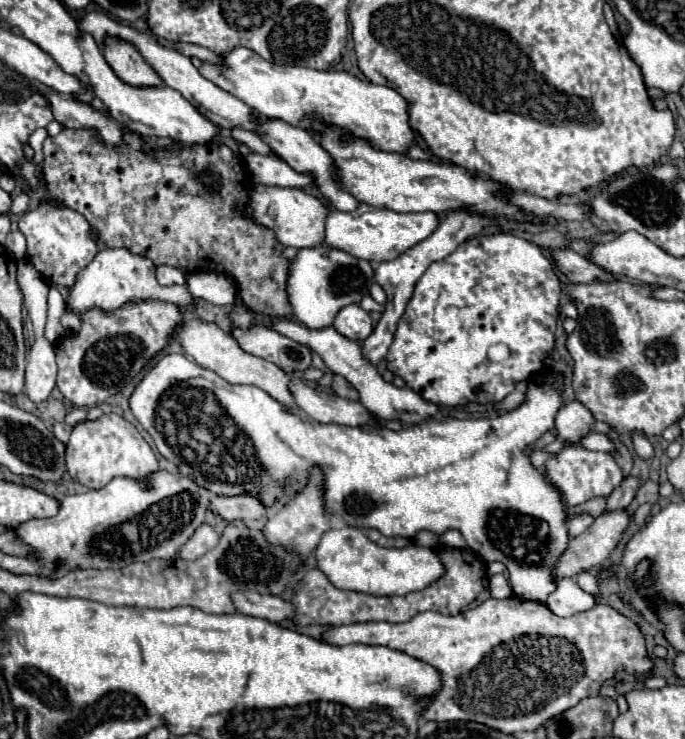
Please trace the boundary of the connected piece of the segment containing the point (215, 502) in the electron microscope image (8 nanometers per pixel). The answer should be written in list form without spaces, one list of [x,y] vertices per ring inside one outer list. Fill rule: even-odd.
[[[241,493],[235,497],[211,495],[211,505],[229,523],[237,519],[261,519],[271,509],[263,505],[263,501],[259,501],[259,495],[253,495],[253,493]]]

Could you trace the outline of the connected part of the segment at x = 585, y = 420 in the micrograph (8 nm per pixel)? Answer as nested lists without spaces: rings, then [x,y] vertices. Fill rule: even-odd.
[[[581,401],[565,403],[559,409],[557,419],[555,419],[557,437],[545,449],[549,453],[559,453],[567,445],[579,445],[579,441],[587,437],[587,433],[593,431],[595,421],[597,421],[595,415]]]

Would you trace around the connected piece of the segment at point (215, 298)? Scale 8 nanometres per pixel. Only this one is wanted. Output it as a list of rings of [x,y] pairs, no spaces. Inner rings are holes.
[[[191,273],[187,277],[187,287],[195,297],[201,297],[215,305],[231,305],[231,279],[217,273]]]

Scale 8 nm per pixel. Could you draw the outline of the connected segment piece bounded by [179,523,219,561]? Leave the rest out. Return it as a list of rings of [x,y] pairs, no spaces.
[[[203,523],[189,537],[187,545],[183,545],[183,549],[179,549],[179,557],[181,559],[187,559],[187,561],[195,561],[195,559],[203,557],[207,551],[211,551],[217,543],[219,543],[219,533],[215,531],[215,527]]]

